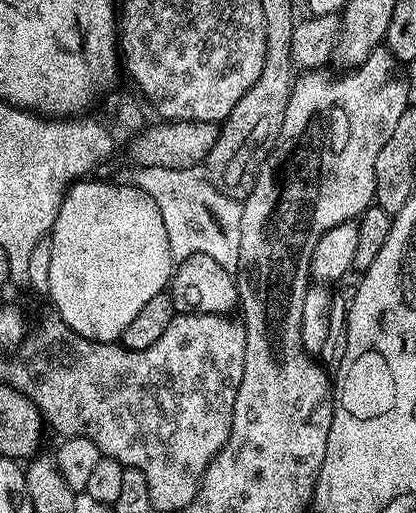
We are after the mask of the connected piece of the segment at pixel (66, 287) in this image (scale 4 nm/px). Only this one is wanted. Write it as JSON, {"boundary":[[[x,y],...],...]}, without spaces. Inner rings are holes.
{"boundary":[[[83,178],[71,185],[63,197],[59,213],[55,219],[55,225],[50,230],[49,239],[53,258],[49,258],[49,290],[47,294],[52,295],[54,305],[57,308],[59,319],[68,324],[74,332],[86,340],[96,340],[102,344],[109,344],[118,341],[122,337],[125,326],[137,318],[137,313],[144,308],[145,302],[150,302],[152,298],[157,298],[170,285],[173,273],[173,261],[169,250],[169,238],[165,234],[165,222],[161,222],[161,210],[157,210],[154,199],[149,197],[139,187],[130,184],[102,184],[95,178]]]}

